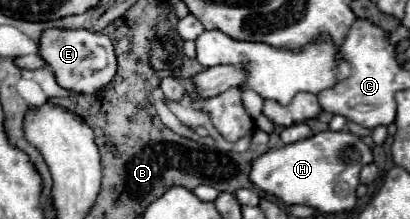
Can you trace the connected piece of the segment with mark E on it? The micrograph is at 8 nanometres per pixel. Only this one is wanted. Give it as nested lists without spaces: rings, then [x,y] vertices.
[[[47,29],[41,35],[39,49],[41,57],[53,69],[57,83],[67,91],[77,91],[85,95],[95,93],[97,89],[105,87],[117,71],[113,43],[103,33],[91,33],[87,29]]]

